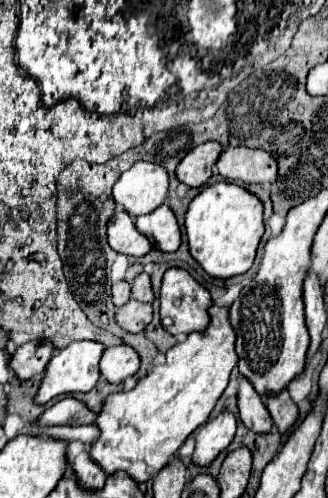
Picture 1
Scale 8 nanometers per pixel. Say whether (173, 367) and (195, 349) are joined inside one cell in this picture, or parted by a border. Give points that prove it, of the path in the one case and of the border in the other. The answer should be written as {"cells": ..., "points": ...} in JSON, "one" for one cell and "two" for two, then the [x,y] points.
{"cells":"one","points":[[188,356]]}

